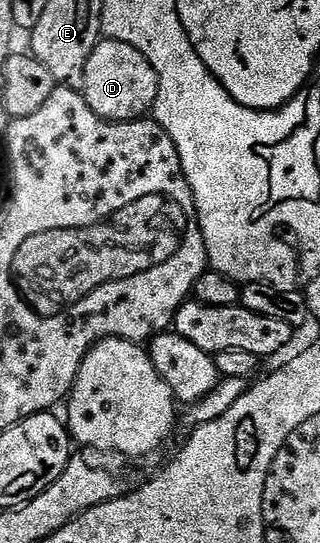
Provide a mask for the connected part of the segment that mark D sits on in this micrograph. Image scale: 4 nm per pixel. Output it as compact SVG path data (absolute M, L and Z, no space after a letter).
M103 37L85 65L85 85L81 93L86 97L89 109L93 109L93 113L102 119L129 121L144 118L154 108L158 88L153 65L149 65L147 58L133 49L133 45Z

